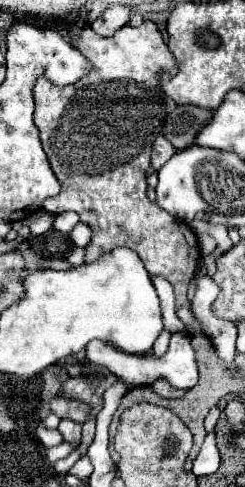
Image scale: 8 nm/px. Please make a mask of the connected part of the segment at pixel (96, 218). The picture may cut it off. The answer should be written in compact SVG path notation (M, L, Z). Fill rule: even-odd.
M144 21L140 27L124 25L122 29L118 29L114 37L100 37L92 29L84 29L78 35L76 49L92 63L92 71L88 73L88 77L82 77L78 83L66 87L56 87L48 83L44 77L40 77L34 87L34 123L40 131L40 141L48 155L50 167L62 185L62 191L56 197L44 201L44 211L54 215L76 211L80 215L80 221L92 227L94 235L90 245L86 247L86 263L96 261L100 255L116 247L128 247L136 251L150 277L160 275L172 283L176 293L178 317L192 327L192 335L198 335L200 331L196 319L192 317L190 303L186 297L188 283L194 271L198 269L200 257L196 235L186 223L164 213L164 209L150 203L150 199L146 197L150 151L154 139L162 133L166 121L166 95L158 89L158 83L162 73L176 73L176 61L162 39L162 33L152 21Z

